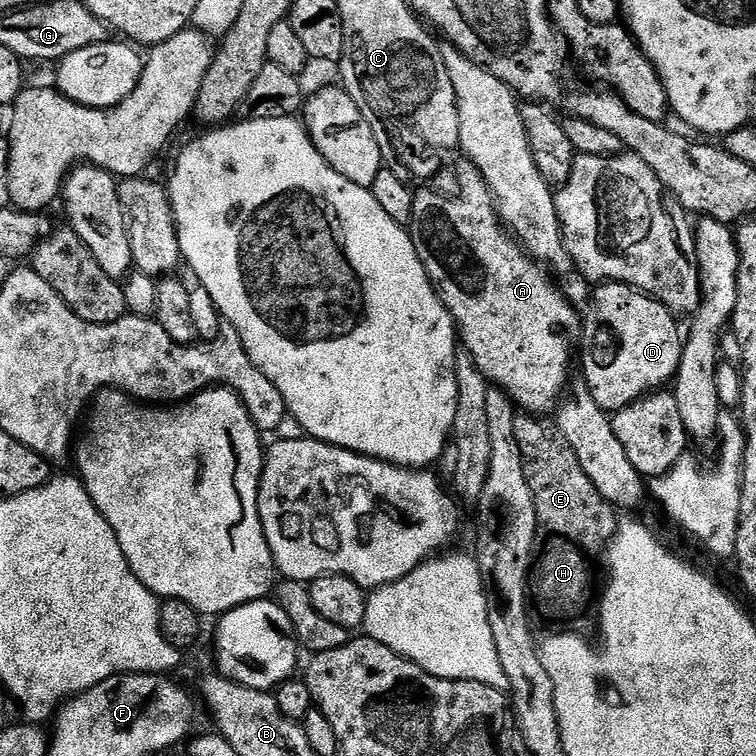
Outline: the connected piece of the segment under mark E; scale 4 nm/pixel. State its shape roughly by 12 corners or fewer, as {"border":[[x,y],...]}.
{"border":[[517,415],[514,435],[552,538],[603,553],[618,512],[559,428]]}

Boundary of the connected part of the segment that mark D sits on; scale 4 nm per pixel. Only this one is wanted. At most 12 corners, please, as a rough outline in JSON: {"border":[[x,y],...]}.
{"border":[[604,282],[582,316],[583,383],[609,414],[675,377],[665,304]]}

